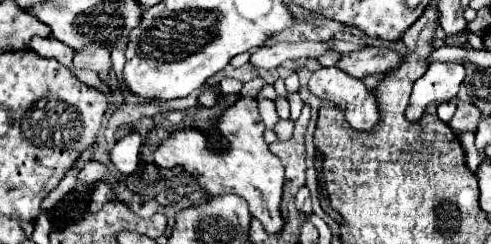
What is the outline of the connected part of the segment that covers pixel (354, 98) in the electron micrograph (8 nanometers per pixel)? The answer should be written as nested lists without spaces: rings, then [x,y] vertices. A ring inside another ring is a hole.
[[[320,68],[312,74],[308,90],[318,98],[344,110],[354,130],[372,130],[378,122],[378,104],[372,92],[358,78],[350,78],[338,68]]]

